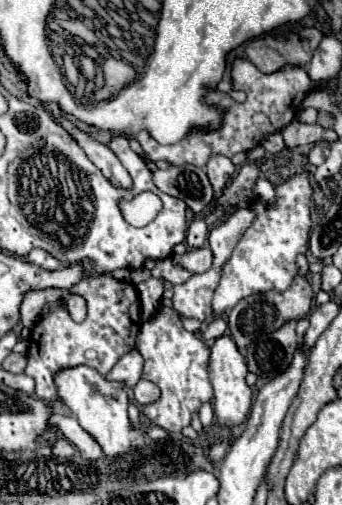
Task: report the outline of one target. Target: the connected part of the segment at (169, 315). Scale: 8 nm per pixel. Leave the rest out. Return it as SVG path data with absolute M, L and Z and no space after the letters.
M162 306L155 316L142 322L136 348L144 356L142 378L154 382L160 388L160 398L144 404L142 414L146 416L146 420L164 428L166 432L180 432L190 424L190 414L204 402L210 402L214 398L212 384L208 380L210 348L196 334L188 332L182 326L178 314L166 306Z

